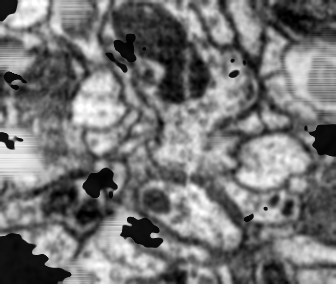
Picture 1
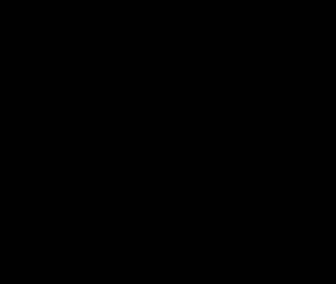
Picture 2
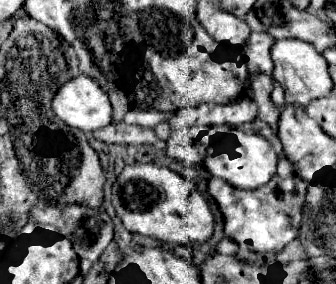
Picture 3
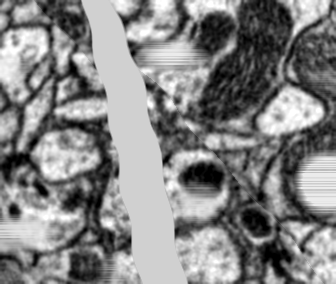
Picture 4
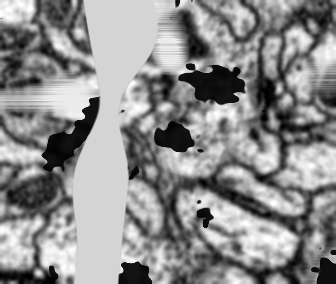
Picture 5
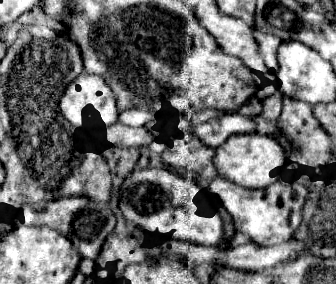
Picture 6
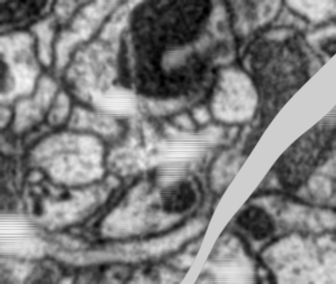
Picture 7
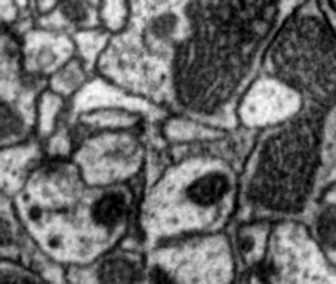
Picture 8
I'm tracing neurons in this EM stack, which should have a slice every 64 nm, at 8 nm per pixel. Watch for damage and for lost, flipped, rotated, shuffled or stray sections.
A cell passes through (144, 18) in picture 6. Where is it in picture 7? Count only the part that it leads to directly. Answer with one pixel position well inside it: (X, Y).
(158, 49)

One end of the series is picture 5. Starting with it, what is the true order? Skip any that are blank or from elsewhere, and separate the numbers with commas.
5, 1, 7, 6, 3, 4, 8

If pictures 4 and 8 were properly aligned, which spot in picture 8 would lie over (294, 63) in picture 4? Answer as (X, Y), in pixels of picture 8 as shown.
(270, 55)

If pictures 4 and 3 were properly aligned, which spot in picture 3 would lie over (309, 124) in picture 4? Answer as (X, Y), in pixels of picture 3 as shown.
(60, 118)

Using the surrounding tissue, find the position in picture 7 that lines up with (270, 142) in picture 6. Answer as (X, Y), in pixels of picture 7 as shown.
(61, 139)

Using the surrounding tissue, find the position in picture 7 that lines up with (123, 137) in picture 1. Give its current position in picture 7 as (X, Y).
(208, 134)

